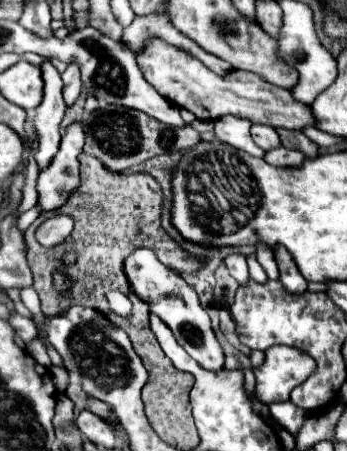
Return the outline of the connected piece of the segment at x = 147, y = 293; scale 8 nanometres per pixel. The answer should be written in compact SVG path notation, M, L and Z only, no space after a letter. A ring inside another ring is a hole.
M138 248L134 250L130 256L126 256L124 260L124 272L126 278L130 282L130 290L134 290L134 294L144 300L150 308L152 314L160 316L162 322L172 330L172 334L176 336L176 342L206 370L222 370L222 362L224 362L224 352L212 332L210 326L210 318L206 314L206 310L200 306L198 294L196 290L174 270L166 268L154 252L146 250L146 248Z

